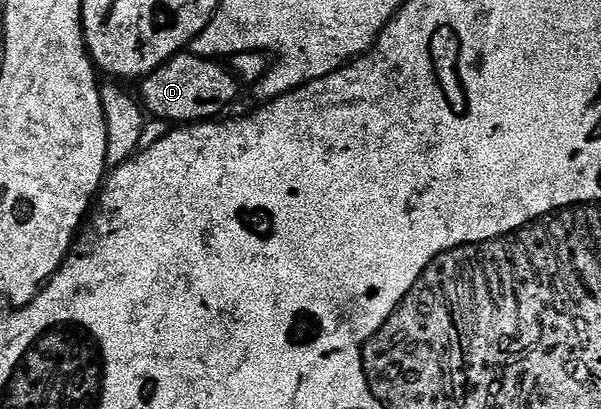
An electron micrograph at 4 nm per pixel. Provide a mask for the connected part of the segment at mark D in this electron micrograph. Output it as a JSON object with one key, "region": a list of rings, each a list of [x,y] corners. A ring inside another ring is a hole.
{"region":[[[189,50],[179,52],[156,72],[143,77],[138,88],[137,96],[142,107],[159,120],[172,120],[170,123],[175,126],[190,126],[222,117],[222,112],[238,98],[241,91],[239,81],[226,63],[195,56]]]}

